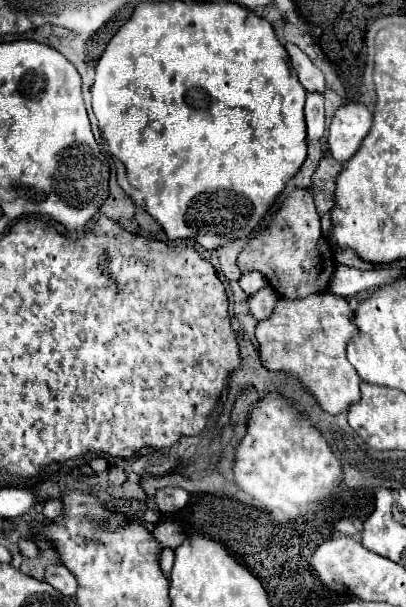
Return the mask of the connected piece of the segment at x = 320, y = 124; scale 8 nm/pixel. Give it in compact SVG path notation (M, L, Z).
M308 94L306 98L306 142L320 140L326 124L324 124L324 96L322 94Z

